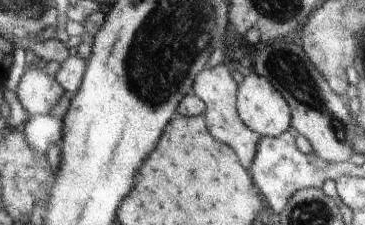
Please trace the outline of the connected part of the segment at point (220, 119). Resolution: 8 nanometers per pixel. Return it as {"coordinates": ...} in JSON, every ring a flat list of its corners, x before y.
{"coordinates":[[223,63,210,69,204,68,195,77,192,91,204,102,205,111,203,116,210,135,216,141,229,145,238,155,238,159,244,165,244,169,251,172,261,135,246,127,238,115,237,83,232,78,228,68]]}

